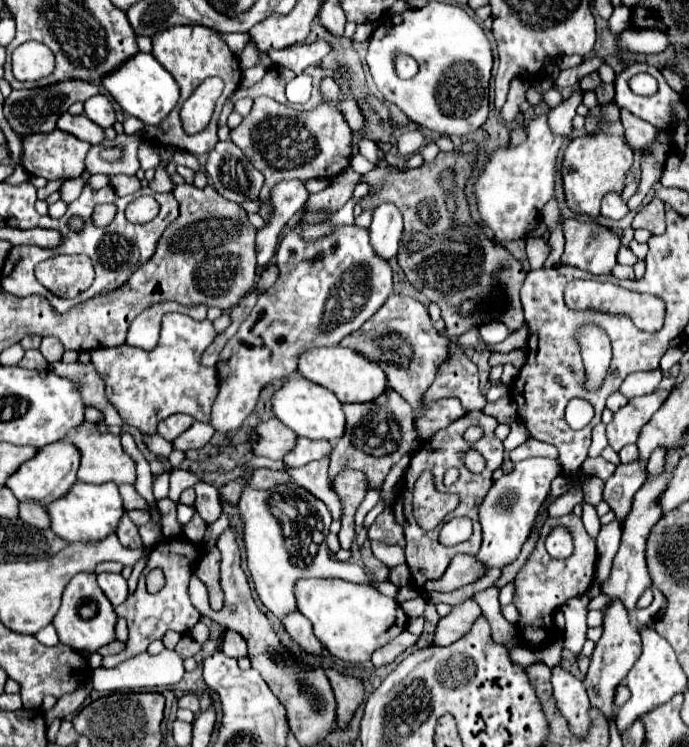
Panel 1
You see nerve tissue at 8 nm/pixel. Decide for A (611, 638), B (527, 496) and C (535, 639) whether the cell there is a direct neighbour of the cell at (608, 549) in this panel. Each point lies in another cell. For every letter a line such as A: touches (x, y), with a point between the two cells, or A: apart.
A: apart
B: apart
C: touches (597, 558)

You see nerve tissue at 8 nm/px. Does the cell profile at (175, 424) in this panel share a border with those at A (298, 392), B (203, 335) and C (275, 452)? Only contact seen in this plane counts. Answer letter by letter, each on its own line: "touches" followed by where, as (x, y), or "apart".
A: apart
B: touches (171, 415)
C: apart

